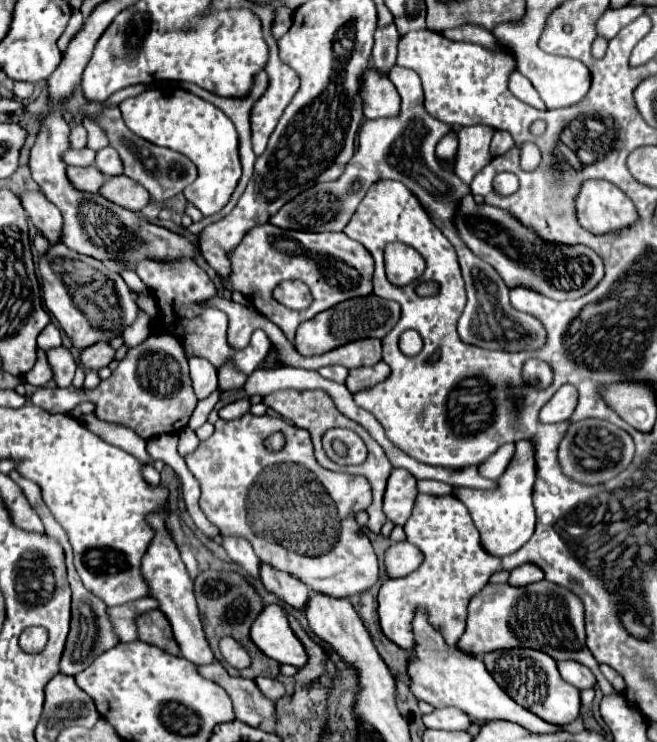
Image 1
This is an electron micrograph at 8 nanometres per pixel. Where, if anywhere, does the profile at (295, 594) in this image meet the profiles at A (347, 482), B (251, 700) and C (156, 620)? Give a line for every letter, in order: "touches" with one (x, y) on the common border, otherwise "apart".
A: touches (289, 574)
B: apart
C: apart

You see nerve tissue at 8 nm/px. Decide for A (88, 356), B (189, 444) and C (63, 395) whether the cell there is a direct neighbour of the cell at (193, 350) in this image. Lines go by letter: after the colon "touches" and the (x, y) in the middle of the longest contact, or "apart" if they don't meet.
A: apart
B: apart
C: touches (177, 340)

